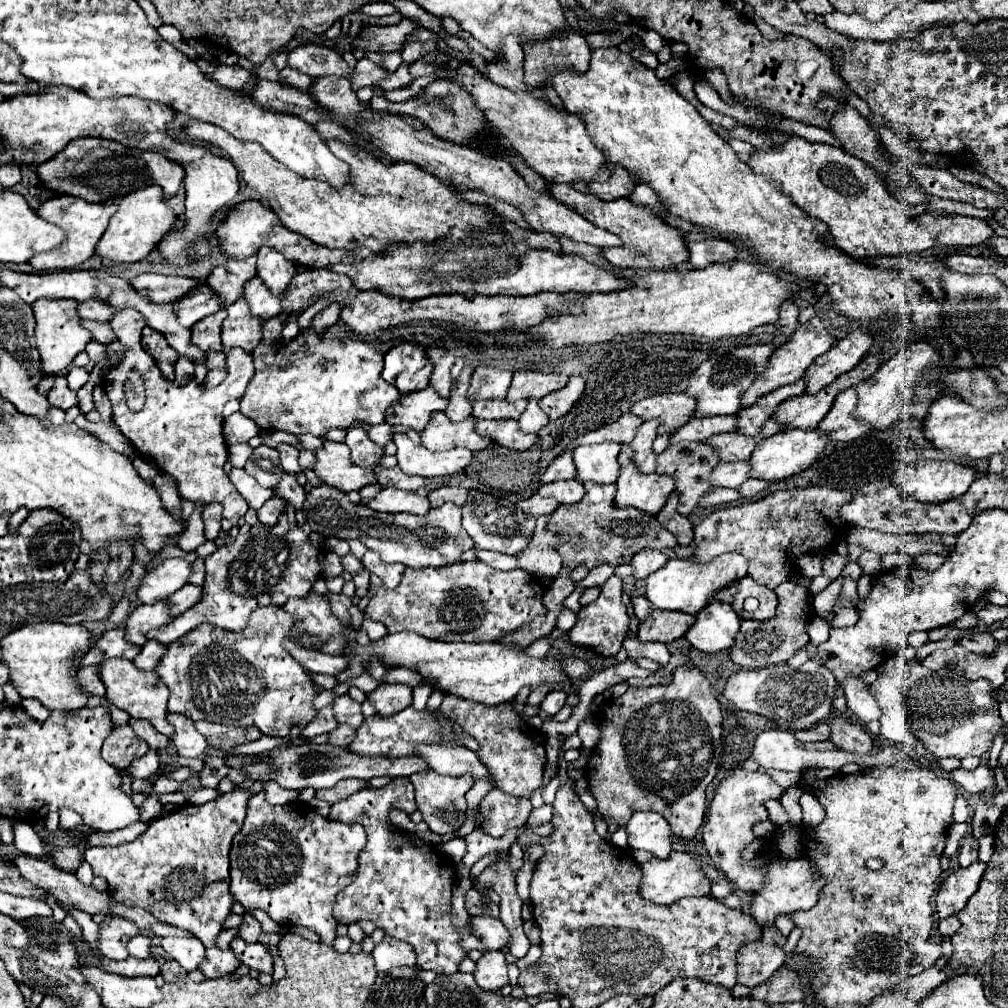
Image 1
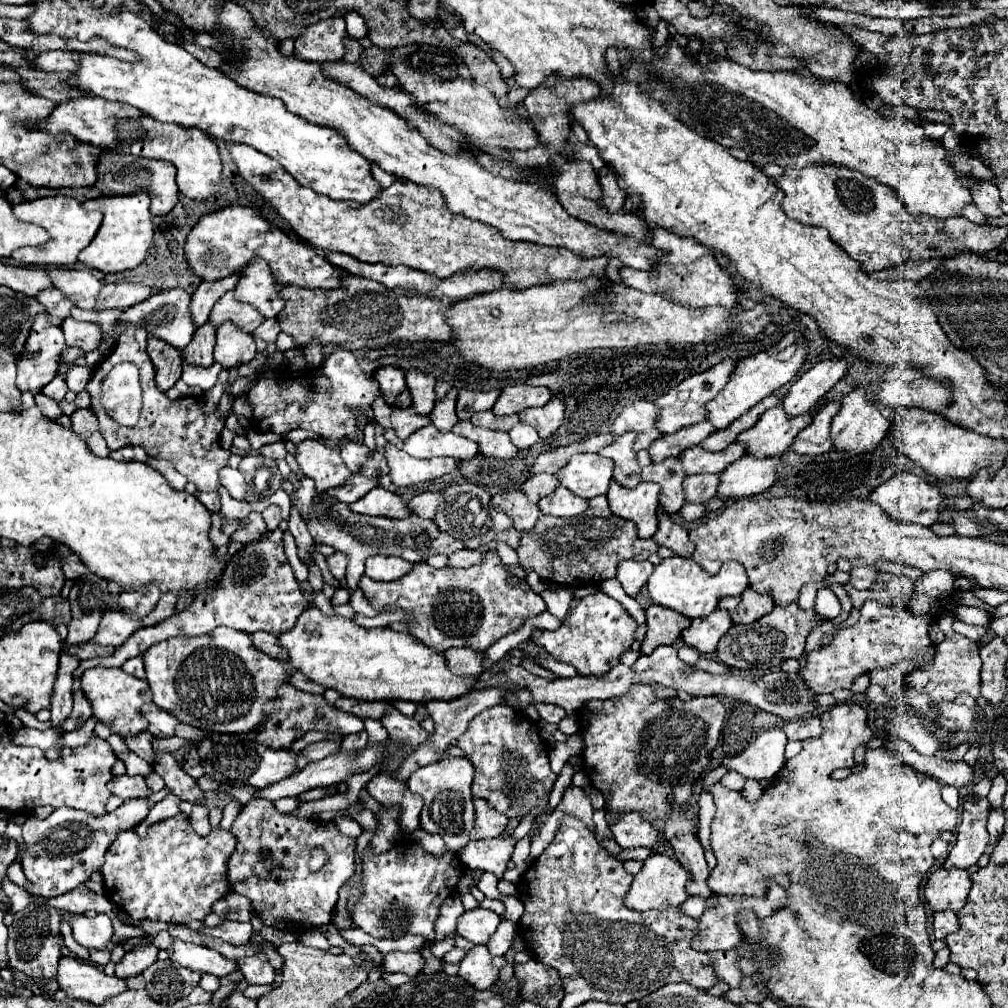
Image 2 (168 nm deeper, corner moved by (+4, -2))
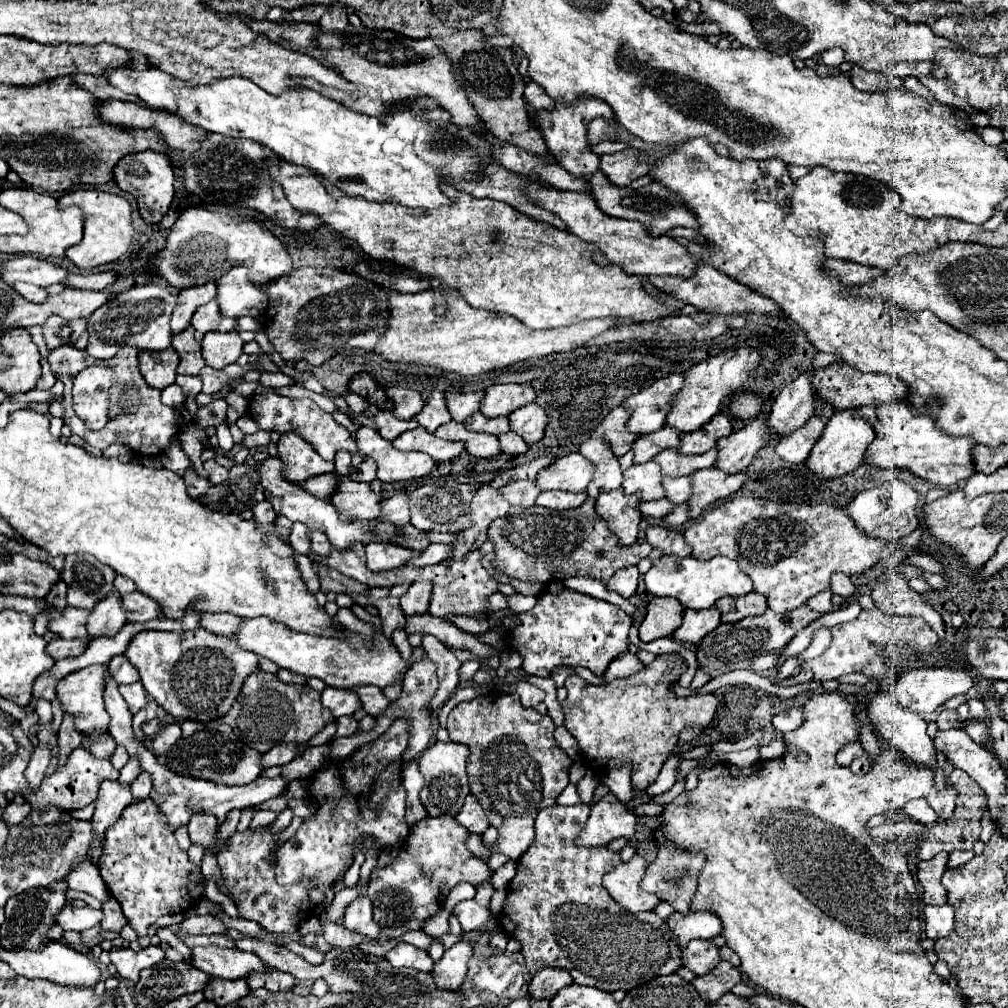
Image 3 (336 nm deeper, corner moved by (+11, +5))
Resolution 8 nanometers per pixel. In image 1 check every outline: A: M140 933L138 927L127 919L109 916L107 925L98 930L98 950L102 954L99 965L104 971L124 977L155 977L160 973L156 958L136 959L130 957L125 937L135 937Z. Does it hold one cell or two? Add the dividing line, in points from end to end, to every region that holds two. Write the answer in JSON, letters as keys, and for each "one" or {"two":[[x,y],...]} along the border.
{"A":{"two":[[101,955],[114,960],[120,960],[129,956]]}}

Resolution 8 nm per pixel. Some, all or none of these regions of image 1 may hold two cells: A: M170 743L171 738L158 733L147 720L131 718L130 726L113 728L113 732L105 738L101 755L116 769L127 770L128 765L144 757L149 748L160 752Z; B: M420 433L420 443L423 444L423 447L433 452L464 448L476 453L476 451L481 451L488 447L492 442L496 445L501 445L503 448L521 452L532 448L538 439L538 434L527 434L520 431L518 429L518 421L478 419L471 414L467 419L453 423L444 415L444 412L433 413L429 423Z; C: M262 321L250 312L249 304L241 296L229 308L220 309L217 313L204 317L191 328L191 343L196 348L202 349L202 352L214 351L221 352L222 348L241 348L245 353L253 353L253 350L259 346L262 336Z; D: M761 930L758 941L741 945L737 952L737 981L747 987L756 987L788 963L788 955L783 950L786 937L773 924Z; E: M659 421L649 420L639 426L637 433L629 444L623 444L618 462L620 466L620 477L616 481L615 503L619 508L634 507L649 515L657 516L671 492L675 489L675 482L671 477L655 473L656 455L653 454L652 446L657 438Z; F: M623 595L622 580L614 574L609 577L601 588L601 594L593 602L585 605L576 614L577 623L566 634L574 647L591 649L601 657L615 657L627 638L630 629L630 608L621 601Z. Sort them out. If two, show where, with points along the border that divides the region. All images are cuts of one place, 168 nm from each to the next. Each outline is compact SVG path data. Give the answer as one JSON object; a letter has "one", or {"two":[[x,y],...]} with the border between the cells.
{"A":{"two":[[130,725],[132,730],[150,747]]},"B":{"two":[[475,417],[473,422],[474,430],[492,441]]},"C":{"two":[[226,309],[220,332],[222,347]]},"D":"one","E":{"two":[[628,444],[627,446],[631,453],[630,459],[636,468],[642,473],[654,472]]},"F":"one"}

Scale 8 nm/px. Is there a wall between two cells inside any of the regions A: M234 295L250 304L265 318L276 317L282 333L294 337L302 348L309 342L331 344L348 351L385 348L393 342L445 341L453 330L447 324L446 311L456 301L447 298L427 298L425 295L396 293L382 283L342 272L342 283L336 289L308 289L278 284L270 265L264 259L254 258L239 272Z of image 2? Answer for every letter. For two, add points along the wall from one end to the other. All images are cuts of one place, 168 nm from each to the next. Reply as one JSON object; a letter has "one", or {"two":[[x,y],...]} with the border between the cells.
{"A":{"two":[[282,284],[279,289],[279,296],[283,306],[276,316]]}}

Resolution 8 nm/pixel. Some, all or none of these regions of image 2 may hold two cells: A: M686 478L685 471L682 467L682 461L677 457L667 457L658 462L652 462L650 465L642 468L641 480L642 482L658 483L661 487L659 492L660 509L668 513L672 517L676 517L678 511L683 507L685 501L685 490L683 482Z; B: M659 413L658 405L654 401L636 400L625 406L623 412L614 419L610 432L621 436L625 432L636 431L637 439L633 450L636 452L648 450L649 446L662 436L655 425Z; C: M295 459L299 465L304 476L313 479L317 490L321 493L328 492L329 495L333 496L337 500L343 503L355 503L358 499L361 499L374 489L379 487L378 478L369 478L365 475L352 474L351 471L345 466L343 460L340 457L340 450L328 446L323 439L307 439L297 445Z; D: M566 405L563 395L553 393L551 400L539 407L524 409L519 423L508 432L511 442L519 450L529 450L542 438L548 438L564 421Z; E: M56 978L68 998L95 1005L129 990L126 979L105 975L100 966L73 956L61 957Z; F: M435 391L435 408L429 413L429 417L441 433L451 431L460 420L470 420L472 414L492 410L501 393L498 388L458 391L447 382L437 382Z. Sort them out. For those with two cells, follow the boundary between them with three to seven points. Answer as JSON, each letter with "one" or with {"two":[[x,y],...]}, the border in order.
{"A":"one","B":"one","C":{"two":[[352,474],[341,485],[327,491]]},"D":{"two":[[519,420],[528,422],[541,438]]},"E":"one","F":{"two":[[458,391],[455,401],[455,412],[459,420]]}}

